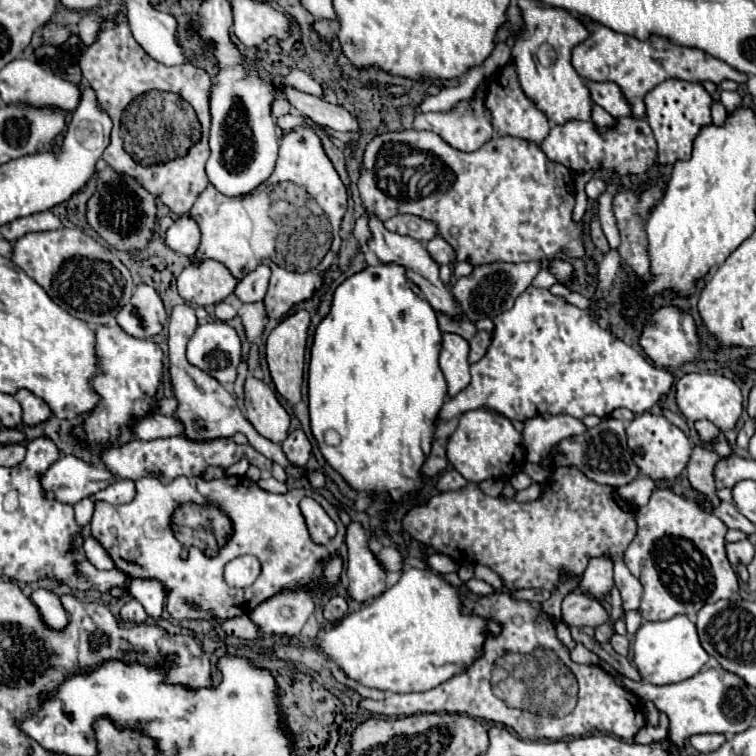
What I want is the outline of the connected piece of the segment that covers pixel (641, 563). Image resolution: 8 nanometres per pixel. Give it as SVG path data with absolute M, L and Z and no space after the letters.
M654 490L650 502L636 512L638 532L624 552L624 564L644 586L640 600L640 612L644 620L670 620L676 614L690 616L696 622L696 614L704 604L714 604L722 598L732 598L738 590L738 574L726 558L726 524L710 512L710 504L702 510L694 500L684 500L670 490Z

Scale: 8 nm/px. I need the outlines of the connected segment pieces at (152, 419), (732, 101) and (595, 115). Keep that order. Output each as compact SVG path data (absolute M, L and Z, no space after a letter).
M150 414L130 426L132 434L140 440L156 440L156 438L170 438L182 434L182 424L172 416L158 416Z
M720 92L720 102L728 108L728 112L734 112L736 108L742 106L742 96L738 92Z
M600 106L592 108L592 120L594 124L598 124L598 128L606 128L606 124L614 124L614 118Z

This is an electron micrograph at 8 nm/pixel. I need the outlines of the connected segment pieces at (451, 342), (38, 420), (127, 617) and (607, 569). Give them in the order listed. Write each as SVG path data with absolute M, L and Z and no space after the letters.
M458 334L442 336L440 368L448 382L448 396L454 398L466 384L470 384L470 364L468 364L468 342Z
M26 390L18 392L14 398L16 398L16 400L20 402L20 406L22 406L22 412L24 412L24 414L22 414L22 420L24 420L24 424L36 426L36 424L44 424L44 422L50 420L52 412L50 412L48 404L46 404L42 398L38 398L38 396L34 396L34 394L26 392Z
M130 598L120 610L120 620L124 620L124 622L146 622L146 618L148 618L148 614L136 598Z
M596 556L596 558L592 558L588 562L588 568L582 574L582 582L580 582L578 588L594 594L600 600L614 586L614 582L612 582L612 568L614 568L614 560L610 556Z

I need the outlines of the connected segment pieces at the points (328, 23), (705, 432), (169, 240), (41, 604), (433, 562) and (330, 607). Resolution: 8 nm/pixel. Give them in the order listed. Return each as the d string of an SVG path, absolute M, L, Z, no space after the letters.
M318 20L314 24L314 30L322 34L326 40L330 40L338 32L338 20Z
M698 420L694 426L696 426L698 434L700 434L700 440L702 440L702 442L706 442L706 444L708 444L708 442L712 442L712 440L720 434L720 430L718 430L718 428L714 428L714 424L710 424L708 420Z
M190 216L176 218L164 234L164 244L174 252L192 258L200 244L198 224L194 224L194 220L190 220Z
M36 588L30 594L30 600L34 600L42 622L50 630L64 630L68 626L68 612L64 610L60 596L56 596L52 590L46 588Z
M432 552L432 554L428 554L424 560L426 560L428 568L430 568L430 570L434 570L434 572L438 572L438 574L458 572L458 564L456 564L450 556L442 556L442 554Z
M340 596L330 598L330 602L324 606L324 618L328 622L338 622L346 614L346 600Z

